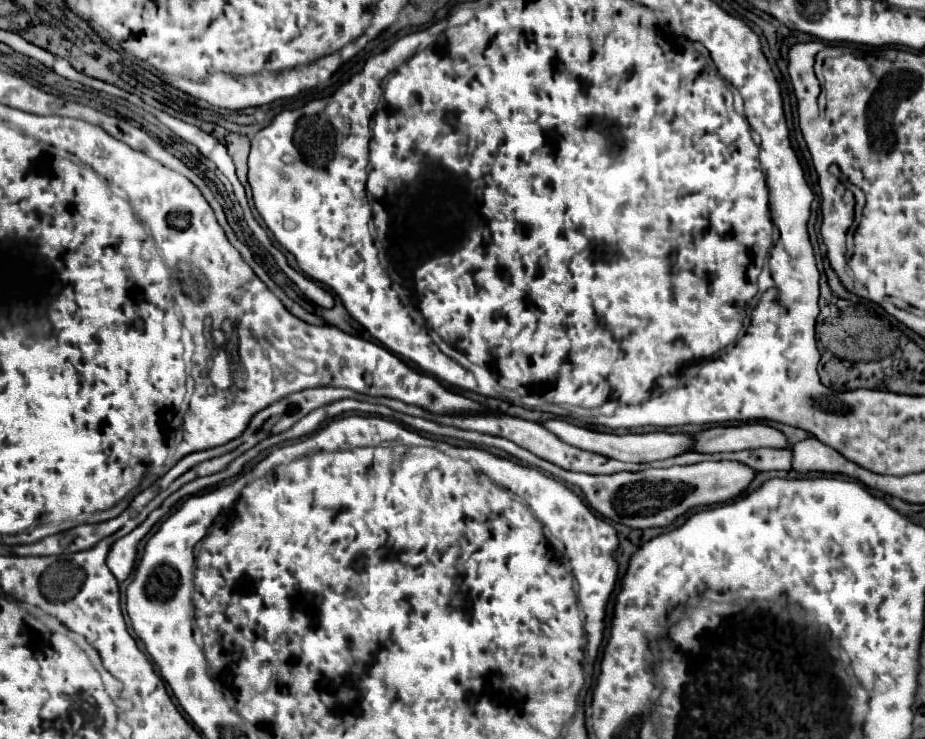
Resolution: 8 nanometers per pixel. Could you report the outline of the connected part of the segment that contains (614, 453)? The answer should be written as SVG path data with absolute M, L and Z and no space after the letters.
M552 418L546 422L540 422L548 432L556 434L562 442L584 448L588 452L596 452L614 460L622 462L654 462L654 460L664 460L670 456L678 456L690 450L692 438L688 434L666 434L666 432L648 432L648 434L610 434L610 432L596 432L584 426L576 426L574 422L566 418Z

